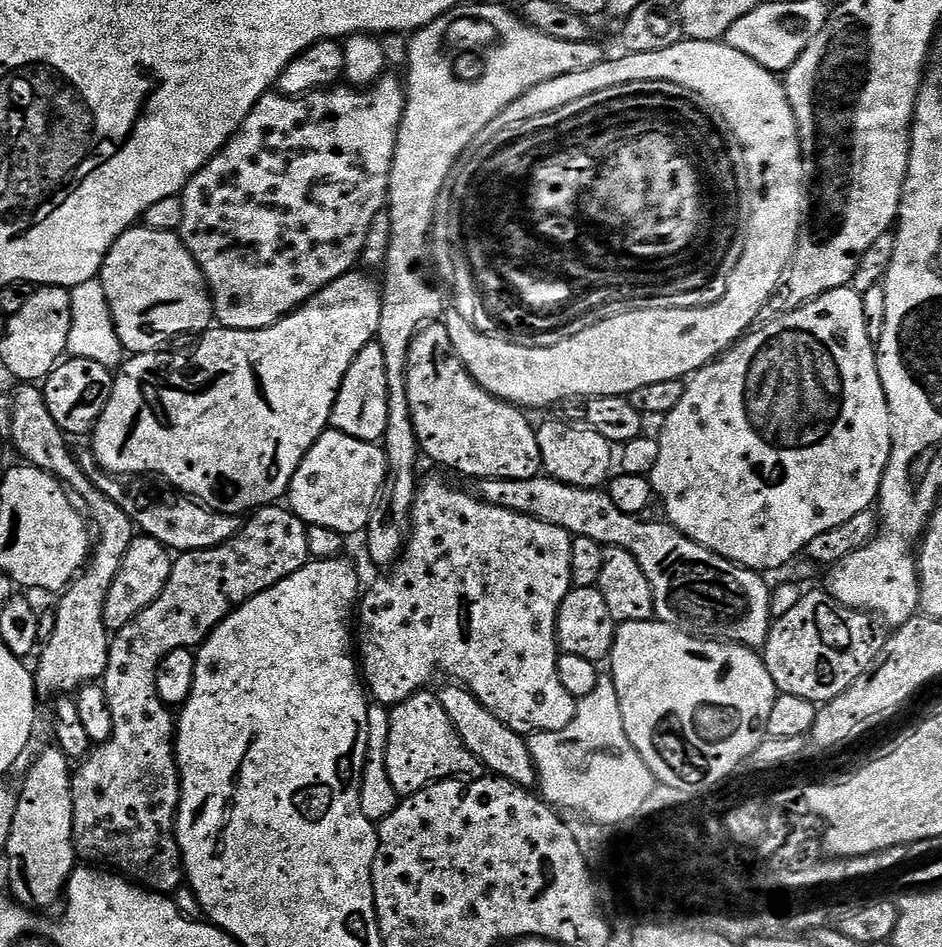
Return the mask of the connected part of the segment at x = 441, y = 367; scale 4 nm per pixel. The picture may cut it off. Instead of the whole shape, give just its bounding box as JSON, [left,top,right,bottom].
[406,322,542,481]

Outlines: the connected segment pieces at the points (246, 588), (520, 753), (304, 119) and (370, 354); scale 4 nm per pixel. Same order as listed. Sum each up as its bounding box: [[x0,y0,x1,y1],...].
[[72,507,310,894],[438,686,538,789],[178,74,406,330],[330,342,387,444]]

